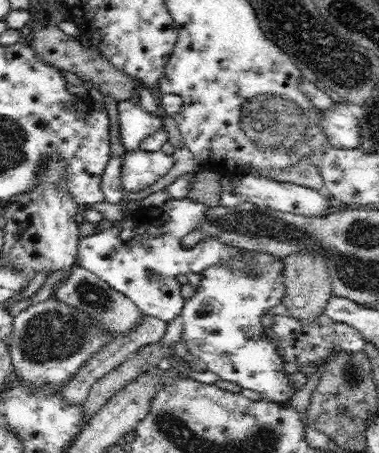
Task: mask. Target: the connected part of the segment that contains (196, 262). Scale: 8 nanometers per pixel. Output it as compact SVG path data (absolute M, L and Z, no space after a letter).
M188 197L172 198L155 208L138 207L133 212L126 213L126 217L119 221L111 221L103 217L97 224L97 230L91 236L80 237L77 264L90 270L115 290L131 299L143 314L154 316L169 323L182 314L182 308L186 301L181 295L182 284L177 281L177 275L185 275L188 272L201 275L207 268L215 264L230 266L230 268L243 266L243 259L241 258L243 258L246 250L223 244L219 239L208 237L193 247L183 246L183 236L189 234L191 230L195 230L203 222L207 208L207 205L193 201Z

